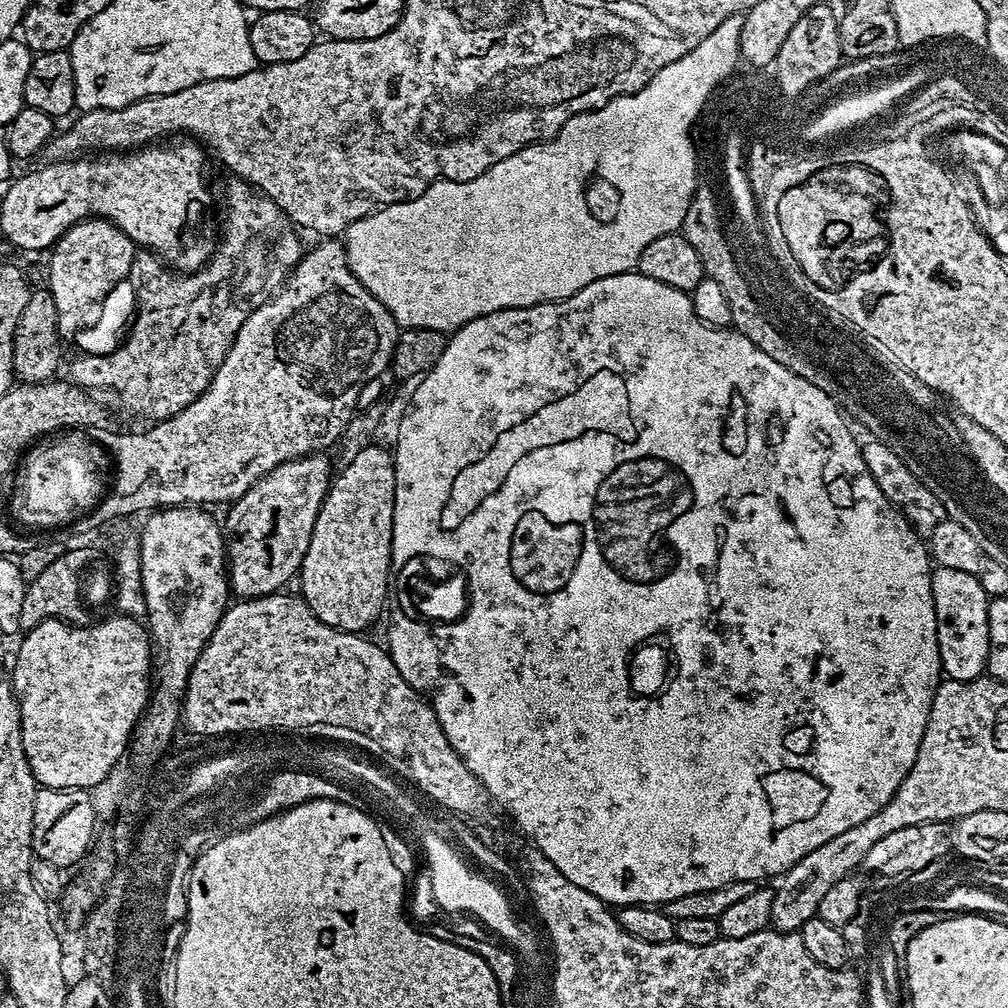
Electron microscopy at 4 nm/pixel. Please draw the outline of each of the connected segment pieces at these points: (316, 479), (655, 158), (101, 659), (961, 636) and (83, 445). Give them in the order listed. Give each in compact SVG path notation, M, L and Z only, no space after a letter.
M324 454L300 456L296 460L287 460L285 464L274 466L270 474L254 482L254 486L250 486L250 490L246 490L246 494L242 494L227 509L229 512L228 524L226 520L226 571L231 591L235 595L237 592L237 597L271 596L279 593L283 584L288 584L291 580L293 583L306 558L310 534L314 534L314 522L334 479L333 461L328 461L326 457Z
M743 15L726 18L721 22L694 50L682 54L678 62L670 62L670 66L662 66L646 86L642 86L637 92L625 92L622 96L616 96L610 102L606 102L600 108L592 112L580 112L577 116L571 116L558 130L558 134L551 140L541 140L538 144L530 144L527 148L510 154L510 158L502 158L490 170L486 170L478 178L473 180L438 180L430 185L418 198L407 200L401 204L391 204L358 222L354 222L348 228L343 246L348 252L348 265L350 270L390 310L397 325L405 328L425 328L426 330L438 330L445 334L451 334L457 328L461 328L466 322L474 318L482 318L482 314L494 314L498 310L507 308L525 308L535 304L548 304L551 300L565 300L582 286L590 286L590 282L598 282L598 278L610 278L614 274L631 272L640 263L642 250L654 242L654 238L670 236L681 231L681 224L686 218L688 207L693 200L692 188L692 149L688 144L688 121L696 115L700 108L701 100L707 96L712 84L724 76L726 72L737 71L740 63L740 35L744 25Z
M113 614L109 620L89 623L87 626L67 624L65 620L47 620L38 626L27 629L23 633L24 641L20 649L15 649L16 665L12 668L10 683L16 694L16 701L20 704L20 733L22 746L26 750L26 758L30 762L30 770L36 775L37 785L45 788L63 788L65 790L92 790L125 759L130 748L130 741L136 730L136 723L140 721L150 699L150 681L154 676L154 645L150 633L137 617L123 614Z
M937 567L932 573L932 593L943 675L950 680L976 680L985 675L990 650L990 597L982 590L979 576L966 574L966 570Z
M61 430L41 439L24 453L15 473L16 489L12 492L12 508L10 507L11 519L17 525L29 524L32 527L29 529L32 530L60 528L63 524L72 526L77 520L93 512L100 501L108 495L110 477L114 472L113 461L103 443L95 444L90 437L80 435L84 434L76 430Z

